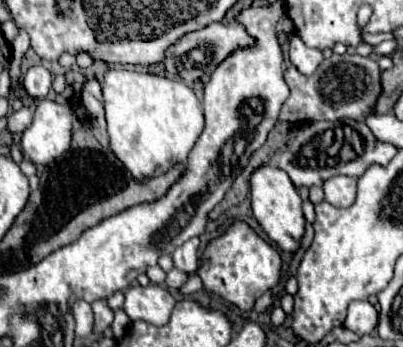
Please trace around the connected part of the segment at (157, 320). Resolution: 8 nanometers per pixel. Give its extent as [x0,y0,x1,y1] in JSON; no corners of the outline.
[124,284,174,326]

